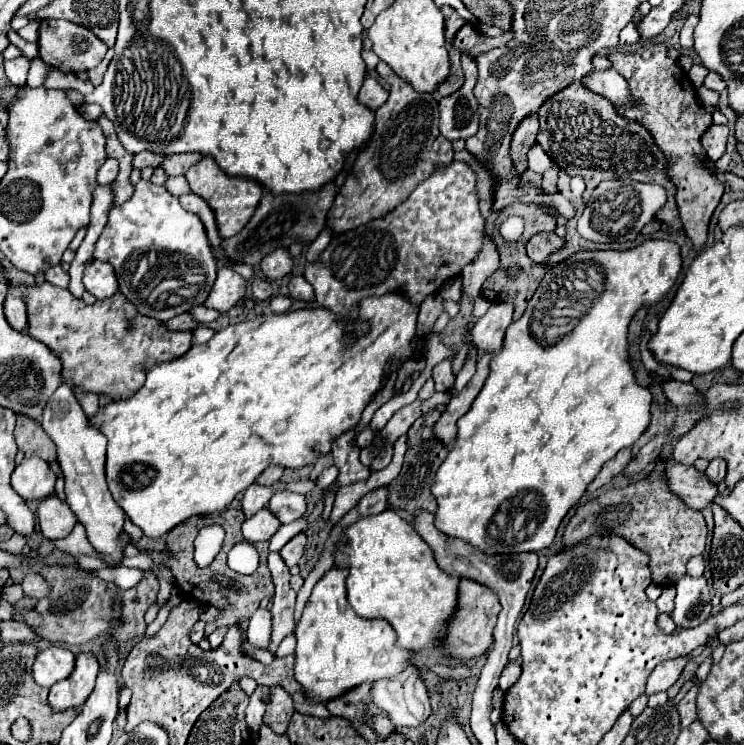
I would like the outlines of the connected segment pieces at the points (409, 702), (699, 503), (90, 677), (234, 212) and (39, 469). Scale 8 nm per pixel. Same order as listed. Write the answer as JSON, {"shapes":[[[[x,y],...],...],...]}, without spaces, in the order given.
{"shapes":[[[[412,665],[392,679],[376,681],[372,697],[398,727],[418,727],[430,717],[426,685]]],[[[664,459],[664,479],[668,489],[692,509],[704,509],[718,493],[704,473],[696,471],[692,465],[680,465],[672,459]]],[[[86,653],[78,655],[72,677],[68,677],[68,681],[60,681],[50,687],[48,705],[52,707],[52,711],[66,711],[80,707],[92,693],[98,671],[100,665],[92,655]]],[[[204,157],[192,169],[188,169],[186,181],[188,181],[192,193],[202,197],[210,205],[210,209],[214,211],[218,233],[220,233],[222,239],[228,239],[228,237],[240,233],[240,229],[254,215],[254,209],[256,209],[256,205],[258,205],[258,201],[260,201],[260,197],[264,193],[264,189],[252,179],[224,175],[222,169],[216,165],[216,161],[212,157]]],[[[26,457],[12,473],[12,489],[26,501],[42,501],[54,495],[56,475],[40,457]]]]}

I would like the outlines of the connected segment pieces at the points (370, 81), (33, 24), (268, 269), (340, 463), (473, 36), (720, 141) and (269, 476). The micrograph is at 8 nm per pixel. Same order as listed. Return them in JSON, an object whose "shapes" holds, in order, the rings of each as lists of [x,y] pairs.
{"shapes":[[[[368,75],[368,77],[364,79],[364,85],[362,85],[362,89],[360,89],[358,99],[360,99],[360,103],[368,105],[370,109],[378,109],[378,107],[382,107],[382,105],[386,103],[388,91],[386,91],[374,77]]],[[[30,21],[26,26],[18,31],[18,34],[29,42],[35,42],[39,37],[39,23],[37,21]]],[[[276,249],[276,253],[270,253],[260,263],[260,271],[264,279],[270,279],[270,281],[288,275],[290,269],[292,269],[292,257],[288,255],[288,249]]],[[[354,429],[348,433],[342,433],[336,441],[332,441],[332,457],[334,465],[340,469],[338,485],[350,485],[362,479],[368,479],[370,471],[360,463],[358,453],[360,449],[354,445]]],[[[464,25],[460,29],[460,33],[456,33],[456,39],[454,39],[454,47],[458,51],[466,51],[468,55],[476,57],[484,51],[490,51],[494,47],[502,47],[506,45],[508,41],[512,39],[512,33],[504,33],[500,37],[488,37],[480,31],[476,31],[472,25]]],[[[712,125],[712,129],[704,133],[702,147],[708,153],[712,163],[716,163],[726,153],[726,139],[728,139],[728,127],[722,125]]],[[[270,465],[270,467],[256,479],[256,483],[270,487],[270,485],[274,485],[276,481],[280,481],[282,471],[284,471],[284,467],[280,467],[280,465]]]]}

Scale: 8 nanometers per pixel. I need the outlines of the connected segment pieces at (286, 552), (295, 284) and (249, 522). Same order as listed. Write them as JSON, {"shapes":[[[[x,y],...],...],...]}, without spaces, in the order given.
{"shapes":[[[[298,533],[296,537],[292,537],[292,539],[280,549],[280,557],[284,559],[284,563],[286,563],[288,567],[294,567],[294,565],[298,563],[298,559],[302,557],[304,547],[306,547],[306,537],[304,537],[304,533]]],[[[292,277],[288,289],[290,289],[290,297],[292,299],[298,299],[298,301],[314,301],[312,285],[308,285],[308,281],[304,277]]],[[[262,509],[242,523],[242,535],[250,543],[268,541],[278,531],[278,527],[280,527],[280,521],[276,521],[276,517],[268,513],[268,509]]]]}

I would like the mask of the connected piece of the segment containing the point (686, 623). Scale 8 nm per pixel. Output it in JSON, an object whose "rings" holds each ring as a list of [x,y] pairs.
{"rings":[[[684,575],[680,581],[676,581],[676,607],[672,611],[672,619],[678,627],[690,629],[698,627],[710,617],[712,605],[710,605],[710,587],[706,577],[692,577]]]}

